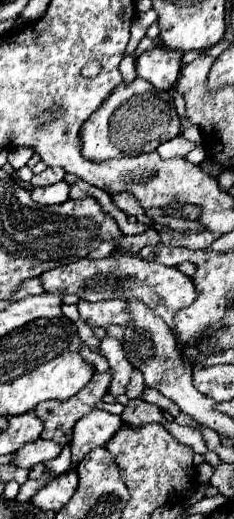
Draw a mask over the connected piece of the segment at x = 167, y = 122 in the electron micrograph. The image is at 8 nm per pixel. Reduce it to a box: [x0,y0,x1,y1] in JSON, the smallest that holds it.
[80,79,180,163]

